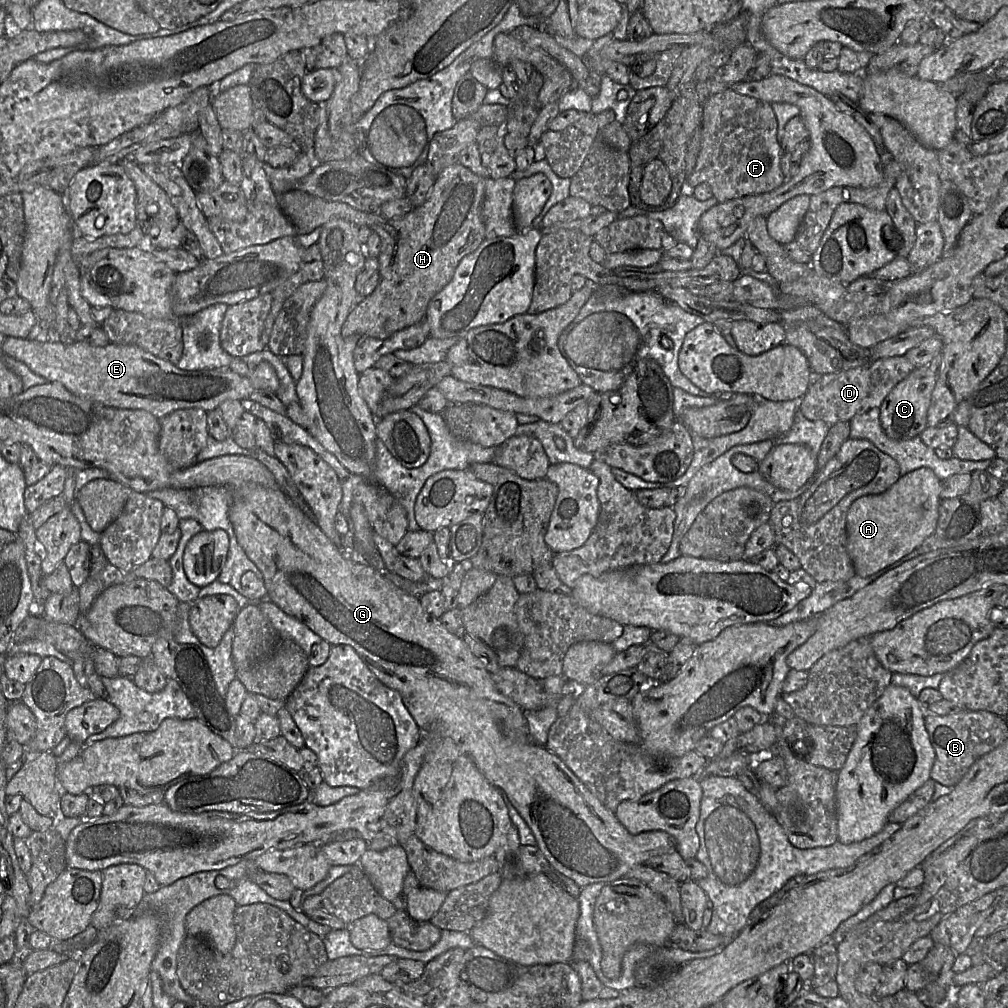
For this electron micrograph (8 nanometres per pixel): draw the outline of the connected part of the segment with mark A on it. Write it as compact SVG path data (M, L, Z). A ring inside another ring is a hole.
M927 467L913 470L884 493L861 496L847 512L847 549L855 573L868 577L898 561L929 537L939 519L942 481Z

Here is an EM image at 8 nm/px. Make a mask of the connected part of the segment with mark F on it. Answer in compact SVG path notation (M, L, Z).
M731 85L711 95L703 112L701 149L695 168L686 180L691 187L708 183L718 202L724 202L767 193L787 181L781 169L778 120L771 103L740 94Z

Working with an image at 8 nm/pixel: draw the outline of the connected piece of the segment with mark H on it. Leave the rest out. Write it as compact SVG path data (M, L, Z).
M459 162L447 166L439 173L425 203L399 219L386 219L379 213L363 212L346 203L326 200L297 189L278 195L278 206L294 226L296 235L307 234L333 218L340 218L356 226L369 227L381 239L381 251L378 256L380 282L371 295L361 297L352 309L342 327L343 337L386 339L395 332L425 319L430 301L452 280L460 261L473 253L486 239L481 215L485 184L486 178L476 175Z

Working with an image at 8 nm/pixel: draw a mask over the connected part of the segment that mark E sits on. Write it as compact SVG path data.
M8 337L1 349L3 356L23 362L35 374L62 384L78 397L114 408L145 410L160 420L181 409L212 411L226 400L249 399L259 389L276 393L280 386L274 367L266 361L259 363L250 376L241 376L230 368L182 370L136 345L111 342L101 347L84 342L64 345L55 338L37 341Z

